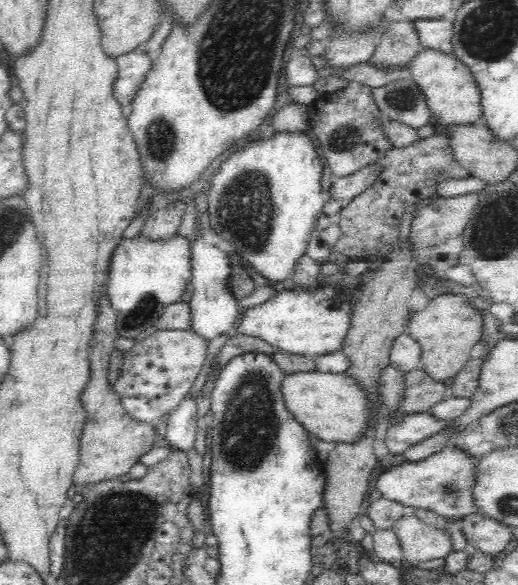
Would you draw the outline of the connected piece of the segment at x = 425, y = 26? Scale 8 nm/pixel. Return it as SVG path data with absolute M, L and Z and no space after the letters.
M421 19L413 20L413 29L419 36L419 44L425 49L435 49L445 54L452 54L453 52L453 26L444 19Z

